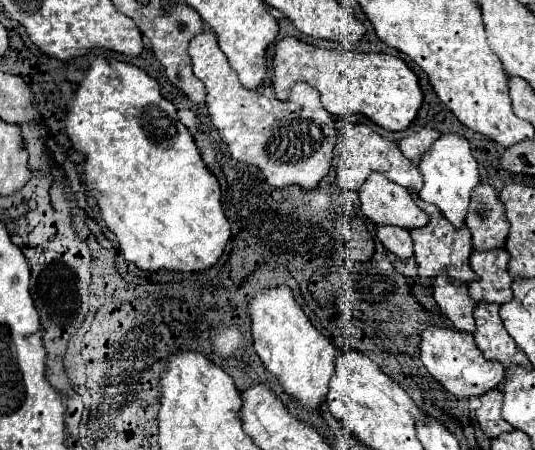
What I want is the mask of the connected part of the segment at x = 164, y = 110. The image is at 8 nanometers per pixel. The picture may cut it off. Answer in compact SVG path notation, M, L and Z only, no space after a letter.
M98 56L84 80L80 82L74 98L72 98L72 108L68 110L68 116L66 116L66 132L72 140L72 148L80 154L84 154L86 162L84 162L84 174L86 174L86 186L88 190L96 196L98 200L98 208L100 208L100 216L102 220L106 222L106 226L116 234L118 238L118 244L120 244L120 250L124 254L124 258L128 262L134 262L140 270L146 270L146 272L158 272L158 270L170 270L170 272L204 272L208 268L212 268L226 244L228 244L228 238L230 238L230 224L224 216L224 210L222 210L222 202L220 202L220 184L216 180L216 176L204 166L202 162L202 156L194 144L194 138L190 136L188 128L178 120L176 116L176 108L172 102L164 100L162 94L160 94L160 86L154 78L150 78L144 70L136 68L136 66L130 66L126 62L118 62L118 60L106 60L102 56Z

